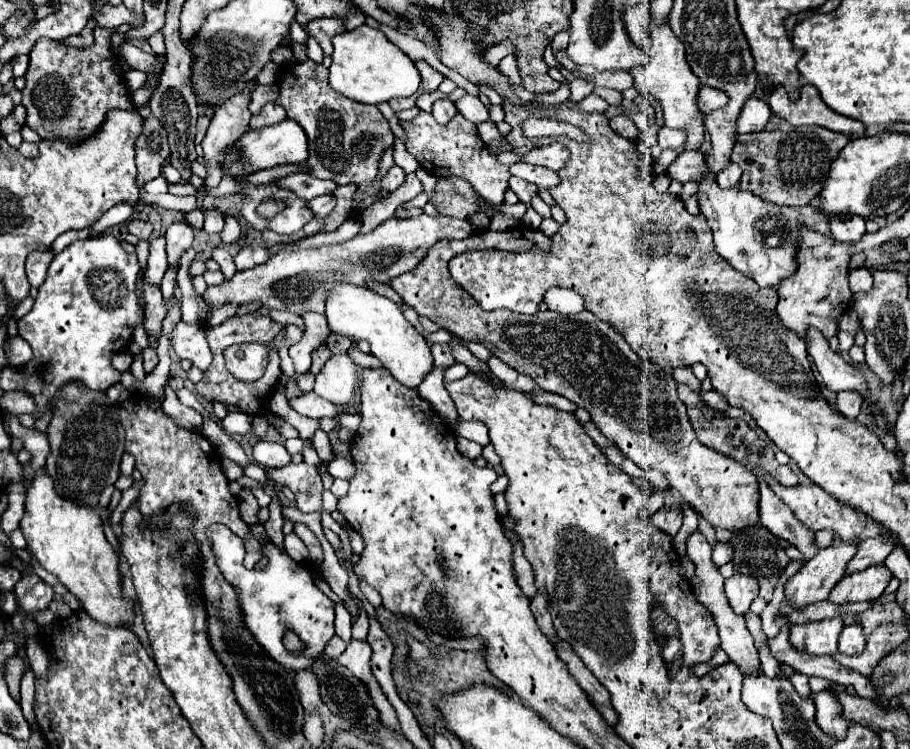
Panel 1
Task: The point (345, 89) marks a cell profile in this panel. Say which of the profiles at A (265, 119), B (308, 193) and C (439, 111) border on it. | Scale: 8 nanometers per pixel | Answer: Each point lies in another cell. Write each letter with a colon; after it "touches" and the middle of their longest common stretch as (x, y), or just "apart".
A: apart
B: apart
C: apart

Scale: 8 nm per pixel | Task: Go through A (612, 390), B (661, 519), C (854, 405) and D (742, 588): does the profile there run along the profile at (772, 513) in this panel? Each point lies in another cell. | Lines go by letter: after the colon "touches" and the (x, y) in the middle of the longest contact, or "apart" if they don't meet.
A: touches (757, 500)
B: apart
C: apart
D: apart

